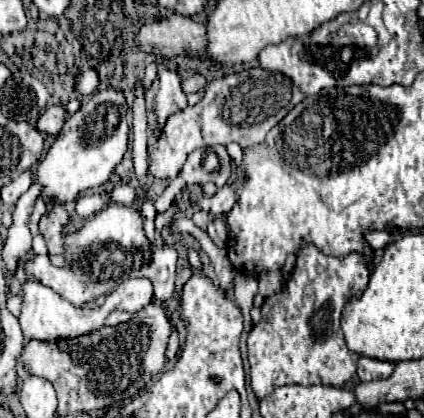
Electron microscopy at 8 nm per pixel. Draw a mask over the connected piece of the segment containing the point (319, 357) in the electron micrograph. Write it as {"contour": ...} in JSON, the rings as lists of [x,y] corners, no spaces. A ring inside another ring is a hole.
{"contour":[[[305,246],[297,254],[297,264],[287,284],[261,306],[261,322],[249,332],[249,364],[251,388],[257,398],[269,396],[283,384],[325,384],[345,386],[357,372],[359,356],[353,354],[339,328],[341,312],[351,300],[367,288],[369,260],[361,254],[333,258],[315,246]]]}

